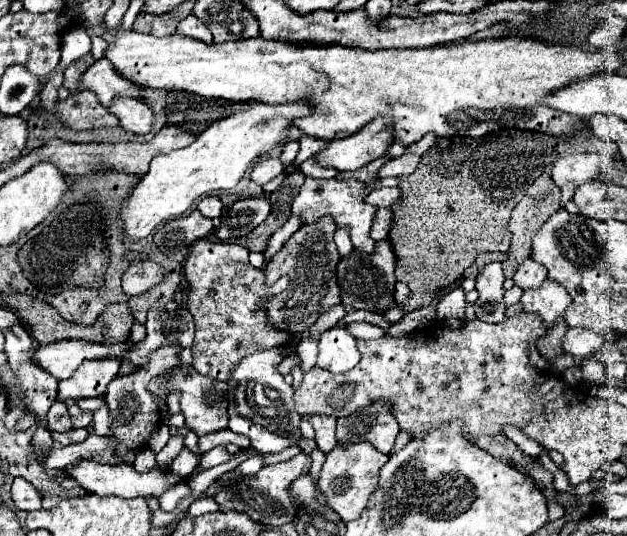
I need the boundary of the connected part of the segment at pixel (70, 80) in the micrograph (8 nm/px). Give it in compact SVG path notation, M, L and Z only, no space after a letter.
M86 54L86 56L74 60L74 62L66 68L66 72L64 72L64 86L66 86L70 92L76 92L76 84L78 84L78 78L80 78L82 70L86 70L86 66L90 66L92 62L94 62L92 54Z

